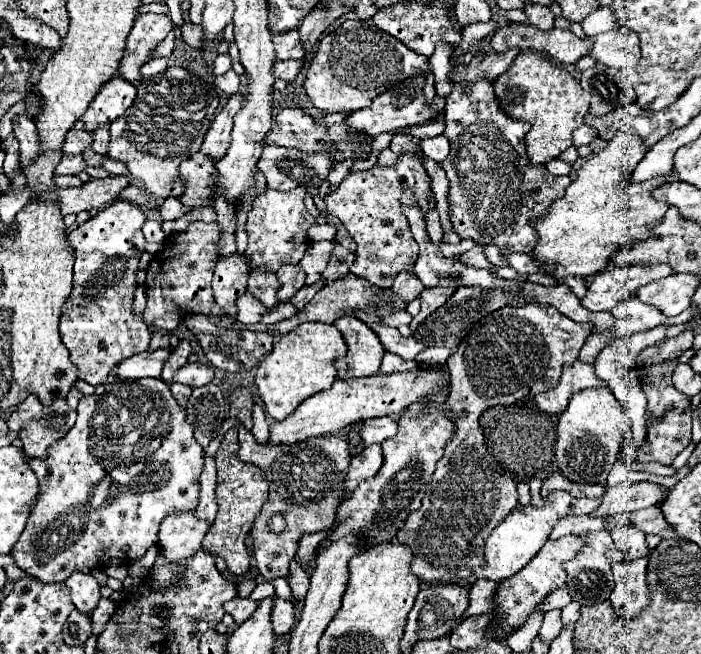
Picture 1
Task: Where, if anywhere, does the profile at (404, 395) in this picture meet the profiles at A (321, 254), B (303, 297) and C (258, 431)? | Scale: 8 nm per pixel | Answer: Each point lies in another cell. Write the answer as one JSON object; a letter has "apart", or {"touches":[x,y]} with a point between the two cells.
{"A":"apart","B":"apart","C":{"touches":[269,434]}}

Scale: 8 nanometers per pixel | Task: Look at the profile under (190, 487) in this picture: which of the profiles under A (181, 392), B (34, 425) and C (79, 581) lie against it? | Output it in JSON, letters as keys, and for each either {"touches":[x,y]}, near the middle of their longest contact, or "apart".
{"A":{"touches":[175,398]},"B":{"touches":[57,440]},"C":{"touches":[75,572]}}

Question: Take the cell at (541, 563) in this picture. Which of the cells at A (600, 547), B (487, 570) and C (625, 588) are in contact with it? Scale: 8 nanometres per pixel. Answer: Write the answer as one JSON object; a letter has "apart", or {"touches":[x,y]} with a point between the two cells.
{"A":{"touches":[572,559]},"B":{"touches":[525,565]},"C":"apart"}

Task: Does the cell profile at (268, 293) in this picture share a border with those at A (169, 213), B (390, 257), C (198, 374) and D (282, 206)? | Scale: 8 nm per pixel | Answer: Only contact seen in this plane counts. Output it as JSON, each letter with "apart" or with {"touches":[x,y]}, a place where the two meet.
{"A":"apart","B":"apart","C":"apart","D":{"touches":[265,267]}}

